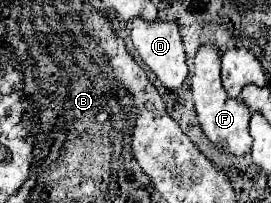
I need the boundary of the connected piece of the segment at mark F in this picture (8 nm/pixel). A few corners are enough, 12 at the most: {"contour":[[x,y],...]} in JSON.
{"contour":[[213,45],[195,55],[191,91],[205,137],[221,151],[251,149],[249,109],[227,97]]}

